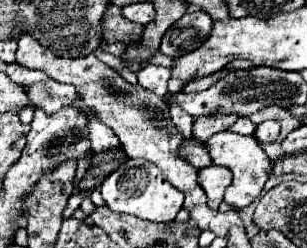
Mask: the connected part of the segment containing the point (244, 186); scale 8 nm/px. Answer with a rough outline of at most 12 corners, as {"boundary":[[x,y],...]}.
{"boundary":[[232,131],[204,145],[234,181],[224,201],[242,209],[260,197],[270,159],[254,137]]}

